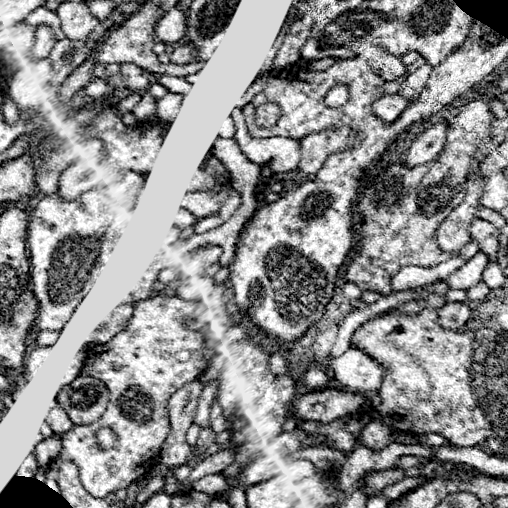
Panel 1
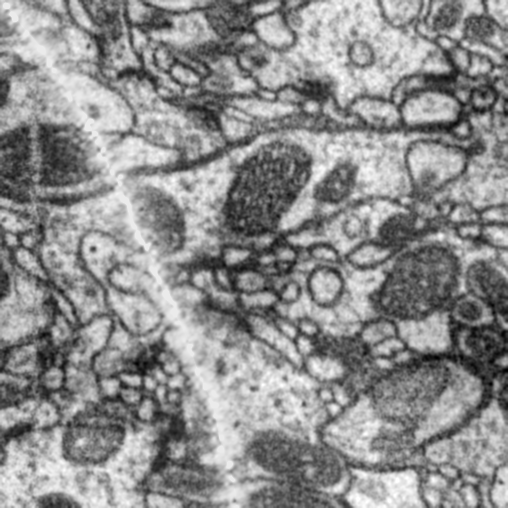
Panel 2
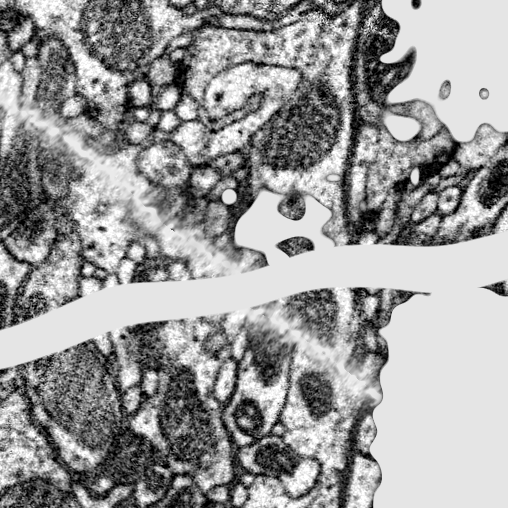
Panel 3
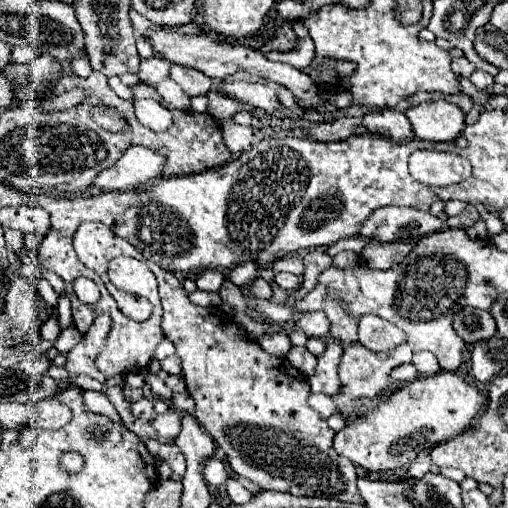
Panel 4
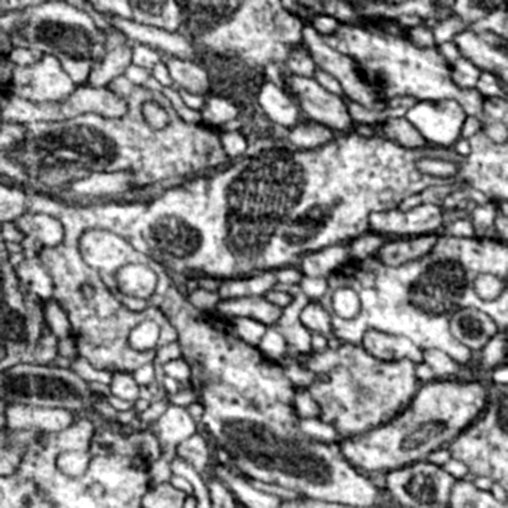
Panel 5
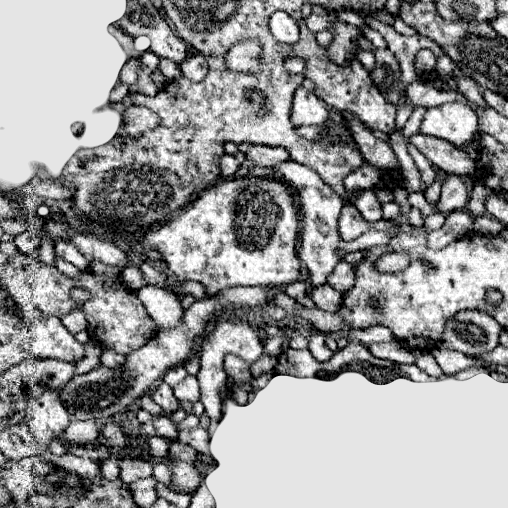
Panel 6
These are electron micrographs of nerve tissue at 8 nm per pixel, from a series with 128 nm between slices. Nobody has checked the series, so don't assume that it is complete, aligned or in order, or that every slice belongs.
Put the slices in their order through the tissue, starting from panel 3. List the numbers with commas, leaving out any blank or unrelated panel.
3, 2, 4, 5, 1, 6

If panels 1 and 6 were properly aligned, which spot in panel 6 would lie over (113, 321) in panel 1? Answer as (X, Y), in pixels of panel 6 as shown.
(390, 351)

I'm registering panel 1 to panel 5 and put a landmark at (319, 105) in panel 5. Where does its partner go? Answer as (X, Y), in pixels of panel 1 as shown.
(345, 396)

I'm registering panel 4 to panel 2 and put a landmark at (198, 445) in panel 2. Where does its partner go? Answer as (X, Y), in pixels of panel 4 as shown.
(193, 440)

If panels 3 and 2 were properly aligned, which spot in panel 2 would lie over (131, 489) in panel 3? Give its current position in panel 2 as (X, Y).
(487, 324)

